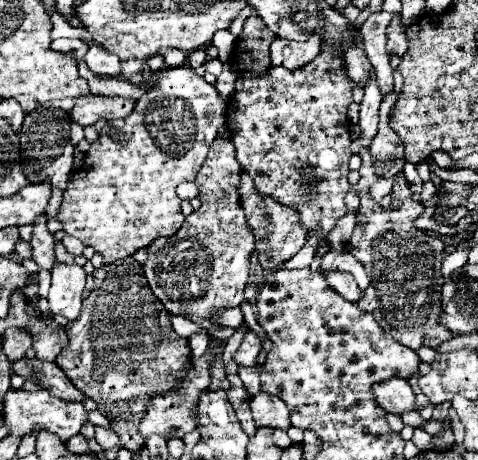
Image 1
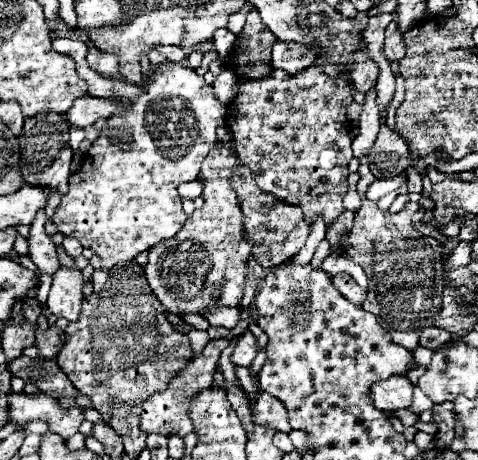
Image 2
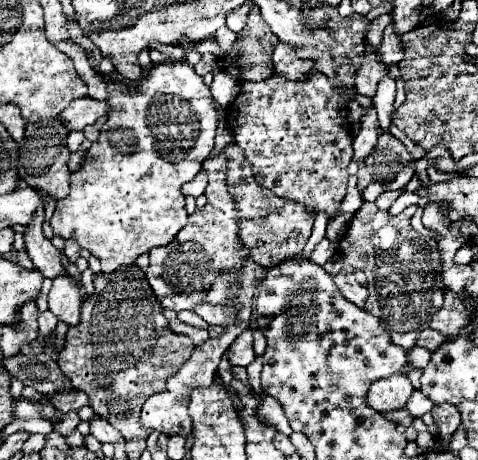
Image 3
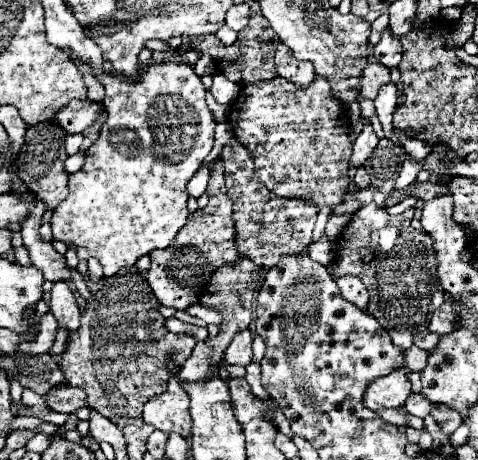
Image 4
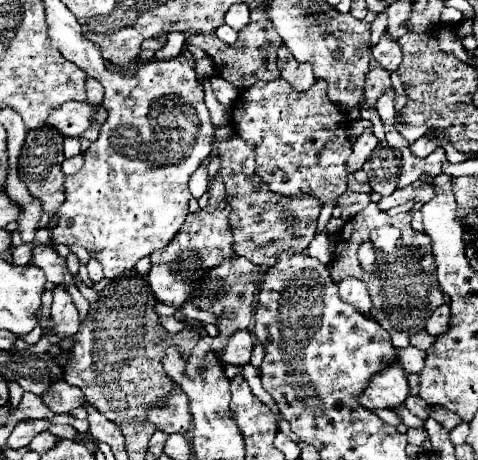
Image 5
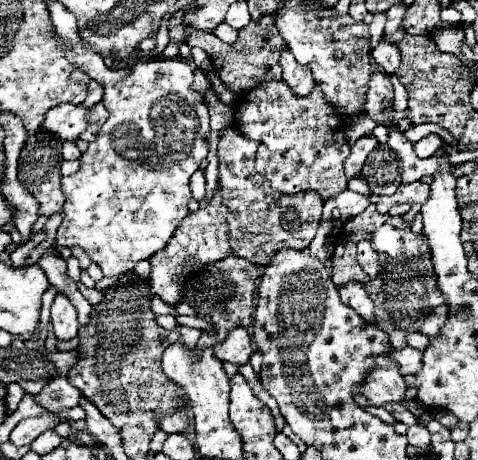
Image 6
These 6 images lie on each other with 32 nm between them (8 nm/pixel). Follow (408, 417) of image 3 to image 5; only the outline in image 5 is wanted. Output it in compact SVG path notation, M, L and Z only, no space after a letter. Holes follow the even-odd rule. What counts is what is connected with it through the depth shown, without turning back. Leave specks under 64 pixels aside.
M372 410L376 416L380 416L386 424L392 424L392 426L398 426L402 424L402 418L398 416L396 410Z

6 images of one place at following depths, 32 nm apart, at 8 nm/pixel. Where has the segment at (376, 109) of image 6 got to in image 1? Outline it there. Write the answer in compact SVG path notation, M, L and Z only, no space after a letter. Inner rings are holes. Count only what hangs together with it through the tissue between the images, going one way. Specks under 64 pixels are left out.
M352 44L352 48L344 54L344 68L346 68L346 74L358 82L358 84L366 84L366 72L372 70L368 58L366 58L366 52L362 46L356 46Z

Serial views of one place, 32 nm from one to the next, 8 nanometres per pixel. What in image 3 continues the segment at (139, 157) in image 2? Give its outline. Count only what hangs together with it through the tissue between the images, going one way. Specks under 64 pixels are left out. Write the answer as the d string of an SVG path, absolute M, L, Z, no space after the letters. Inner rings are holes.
M164 62L164 64L158 64L158 66L152 66L150 74L136 86L136 92L126 92L124 88L118 88L116 84L112 84L108 88L110 96L108 96L108 104L114 108L110 114L108 114L108 120L106 124L102 126L100 130L100 138L96 142L96 146L92 144L90 150L86 152L86 160L82 164L82 168L78 172L74 172L70 176L70 194L58 202L56 206L56 212L54 216L50 218L50 224L54 228L54 234L62 236L62 238L74 238L82 248L88 248L96 258L100 258L102 262L102 272L114 272L116 268L120 266L128 266L128 264L134 264L134 260L144 254L144 252L150 252L152 248L156 246L164 246L168 244L178 232L180 228L186 224L188 220L188 214L184 210L184 196L180 194L180 186L184 182L190 182L200 170L202 170L202 162L208 158L208 154L212 152L214 148L214 134L216 134L216 128L218 124L222 122L222 108L220 104L212 98L212 92L210 92L210 86L204 84L204 80L194 72L194 68L190 68L188 64L184 62Z

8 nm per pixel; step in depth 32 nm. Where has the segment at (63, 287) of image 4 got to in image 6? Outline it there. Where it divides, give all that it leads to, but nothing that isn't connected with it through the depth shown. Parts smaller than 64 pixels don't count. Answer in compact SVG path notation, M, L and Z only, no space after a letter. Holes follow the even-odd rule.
M62 292L56 294L52 304L52 316L50 322L54 326L54 334L58 340L70 340L78 334L78 320L76 310L72 308L72 302Z

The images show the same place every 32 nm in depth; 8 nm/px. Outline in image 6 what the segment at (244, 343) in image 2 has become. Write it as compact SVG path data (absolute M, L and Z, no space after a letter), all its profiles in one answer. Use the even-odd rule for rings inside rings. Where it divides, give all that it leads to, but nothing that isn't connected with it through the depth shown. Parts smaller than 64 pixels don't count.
M236 328L226 336L226 340L220 346L214 348L214 354L222 362L232 362L236 366L242 366L250 360L252 338L248 336L248 332L244 328Z

